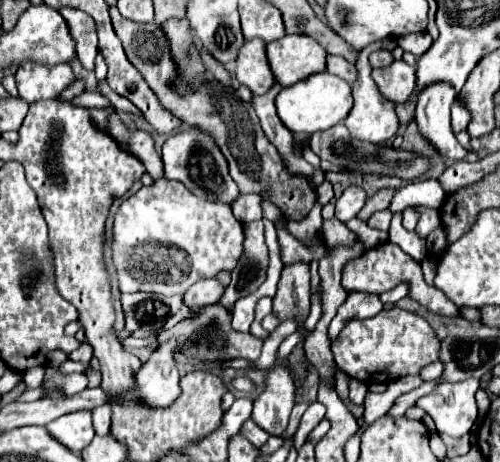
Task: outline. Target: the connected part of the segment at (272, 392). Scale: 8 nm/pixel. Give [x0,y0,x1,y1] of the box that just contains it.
[252,365,294,437]

